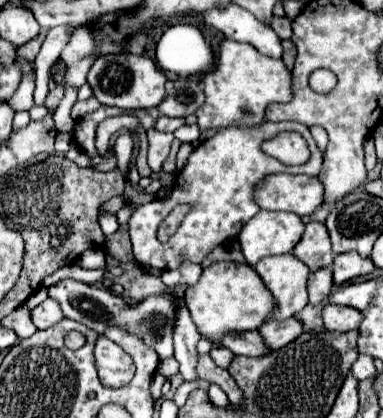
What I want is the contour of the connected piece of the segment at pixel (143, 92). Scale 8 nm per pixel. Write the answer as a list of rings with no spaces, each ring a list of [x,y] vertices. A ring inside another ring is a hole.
[[[106,54],[96,58],[88,72],[88,84],[94,90],[94,96],[106,104],[122,110],[138,110],[138,108],[156,108],[164,96],[166,76],[164,72],[150,60],[148,56],[134,54]]]

